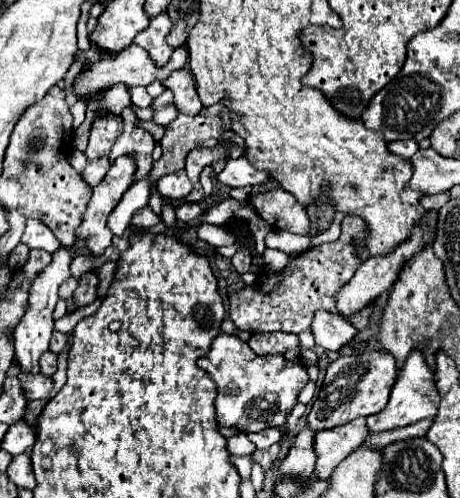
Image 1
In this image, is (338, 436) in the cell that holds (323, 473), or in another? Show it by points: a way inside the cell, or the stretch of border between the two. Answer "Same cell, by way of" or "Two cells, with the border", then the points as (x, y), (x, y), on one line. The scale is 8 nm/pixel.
Same cell, by way of (333, 455)

